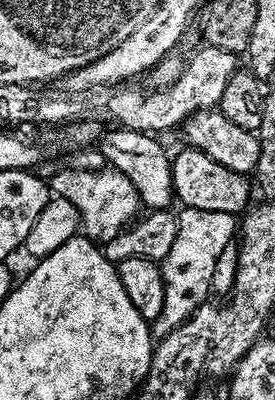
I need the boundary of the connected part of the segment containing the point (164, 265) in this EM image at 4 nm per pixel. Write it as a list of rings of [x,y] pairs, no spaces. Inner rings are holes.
[[[184,207],[176,216],[178,237],[170,253],[160,263],[160,272],[164,278],[164,304],[162,313],[151,324],[152,334],[156,337],[169,335],[178,325],[182,325],[203,303],[209,302],[208,290],[212,287],[212,278],[216,275],[216,266],[228,247],[228,242],[238,235],[238,219],[225,211],[207,211]]]

